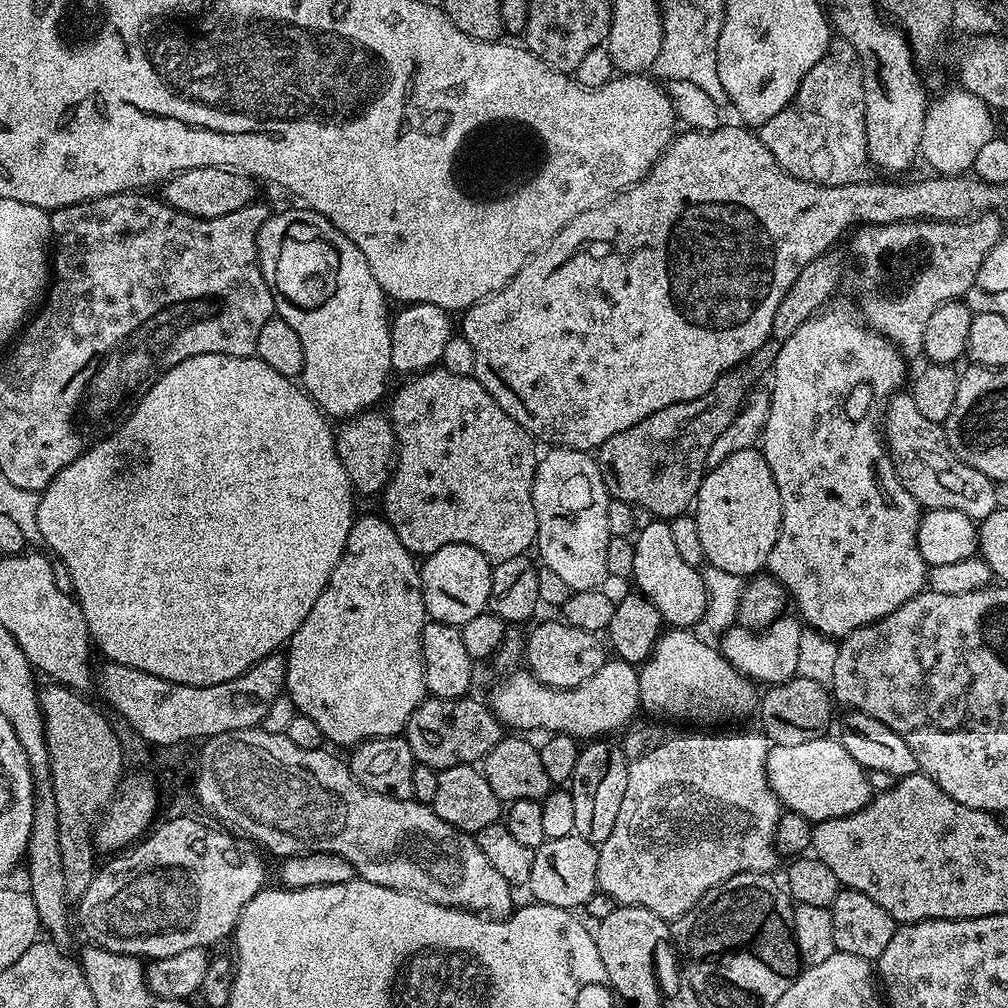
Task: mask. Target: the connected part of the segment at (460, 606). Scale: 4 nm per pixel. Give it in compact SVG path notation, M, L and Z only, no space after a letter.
M451 544L423 557L419 565L425 613L432 620L457 626L478 618L488 608L493 565L474 546Z

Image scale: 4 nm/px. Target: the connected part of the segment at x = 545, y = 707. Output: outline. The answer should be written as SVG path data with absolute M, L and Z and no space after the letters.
M619 658L605 659L598 674L594 674L594 678L586 678L586 682L573 688L551 688L538 682L538 678L527 670L512 670L505 676L508 677L492 692L490 707L501 725L508 727L509 724L512 727L509 729L512 730L520 730L516 728L545 728L545 733L548 734L563 734L577 738L583 738L583 736L604 738L609 735L607 732L622 727L640 708L639 671L633 665L627 664L625 660Z

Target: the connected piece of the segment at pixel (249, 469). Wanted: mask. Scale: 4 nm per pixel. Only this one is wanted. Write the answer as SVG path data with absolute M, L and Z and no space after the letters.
M198 354L194 358L186 358L186 362L178 362L178 366L174 366L170 370L166 370L166 374L162 374L158 378L158 382L154 382L154 386L150 386L150 390L146 390L144 397L137 402L136 409L130 413L116 431L86 449L78 458L74 458L74 462L70 462L70 466L66 466L50 481L47 488L40 493L38 502L40 540L49 548L47 551L55 559L62 561L70 569L70 578L74 578L74 595L86 618L89 637L98 652L104 655L104 658L113 664L134 666L134 670L142 670L146 674L166 678L170 682L178 682L186 686L214 686L218 682L230 682L244 672L249 672L259 660L273 655L277 650L283 649L287 645L288 641L292 639L292 635L298 630L298 626L302 626L302 622L306 622L306 614L310 614L310 610L314 610L314 602L318 602L318 594L322 594L322 590L328 585L330 574L338 566L344 553L354 519L354 511L352 512L354 489L336 453L333 425L330 426L327 422L329 423L325 413L320 411L320 407L312 401L312 397L295 379L278 374L278 370L270 370L270 366L266 366L266 362L262 362L255 355Z

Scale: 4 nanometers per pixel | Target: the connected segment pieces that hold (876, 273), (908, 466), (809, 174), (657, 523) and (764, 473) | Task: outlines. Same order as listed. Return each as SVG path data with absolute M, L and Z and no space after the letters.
M986 212L967 222L947 224L945 220L899 220L896 224L869 224L861 227L852 240L852 252L856 260L868 271L868 280L876 284L884 276L884 288L872 292L864 300L863 319L869 328L882 333L906 358L919 357L923 353L922 337L926 322L938 306L947 300L967 297L970 286L990 250L998 242L1002 231L1001 217Z
M907 391L897 392L883 409L882 435L902 486L910 490L921 509L962 510L962 514L979 522L998 507L994 481L957 458L950 450L943 427L925 418Z
M833 38L826 54L802 78L798 94L770 122L759 125L760 140L791 176L815 184L862 184L869 179L864 113L864 68L850 42Z
M664 518L649 519L649 524L639 529L634 536L634 570L631 579L641 596L646 596L660 612L665 625L676 630L688 630L699 625L706 610L706 586L701 569L687 564L674 546L669 521Z
M756 448L738 450L738 454L730 454L726 462L711 469L696 492L694 515L705 561L730 574L755 577L768 563L770 550L774 550L774 542L780 536L782 522L778 486L763 451Z

